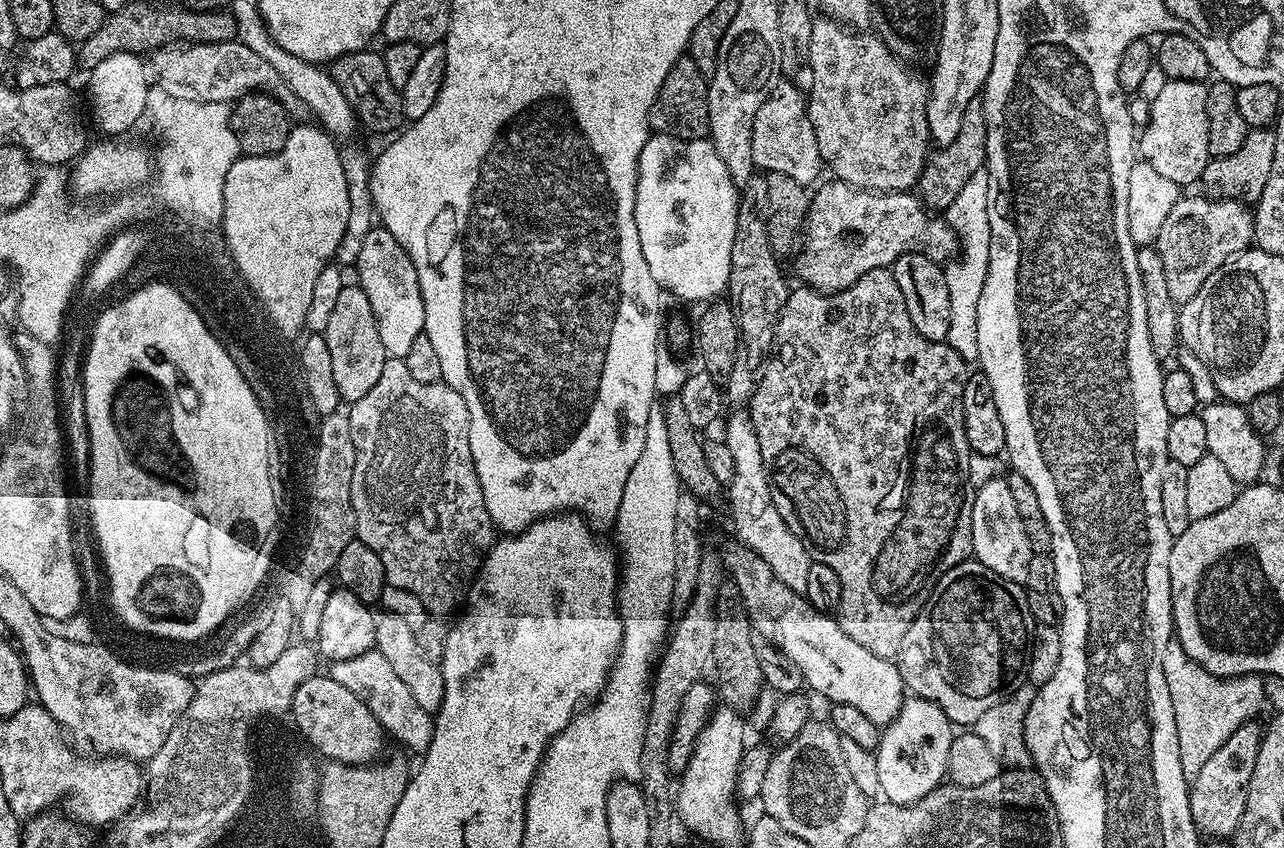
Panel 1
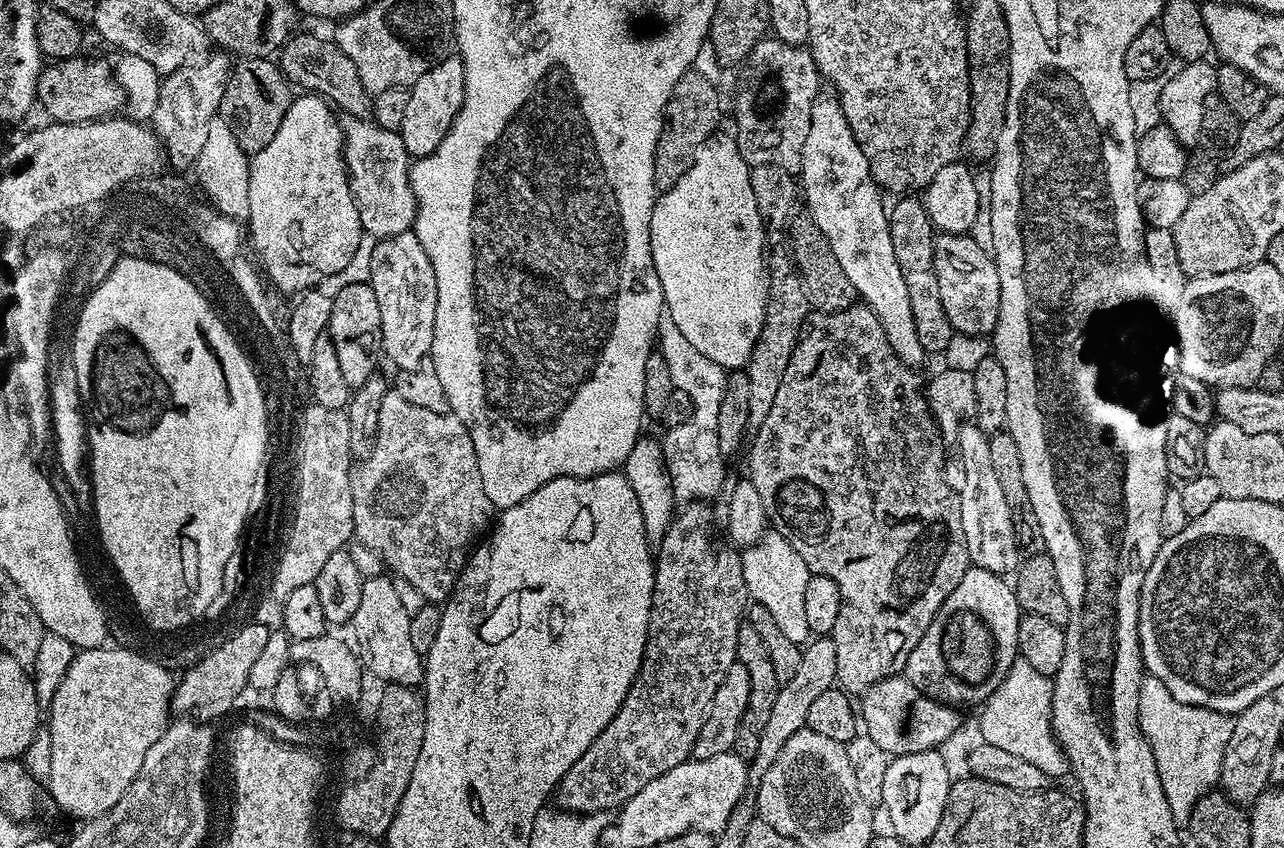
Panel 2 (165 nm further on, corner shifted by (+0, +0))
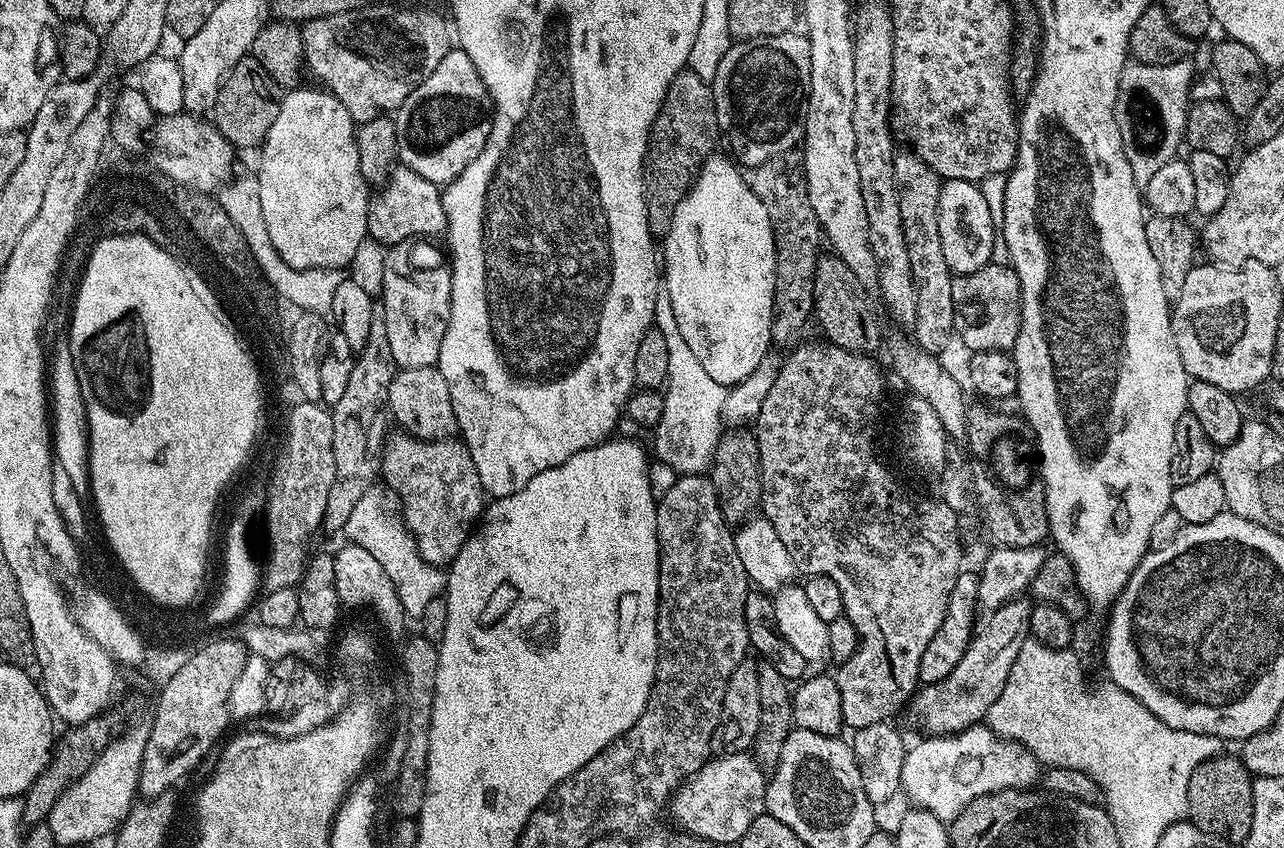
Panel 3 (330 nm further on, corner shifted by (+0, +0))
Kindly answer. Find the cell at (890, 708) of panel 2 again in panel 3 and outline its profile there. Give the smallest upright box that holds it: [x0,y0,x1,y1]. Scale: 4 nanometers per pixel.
[906,599,1033,737]

